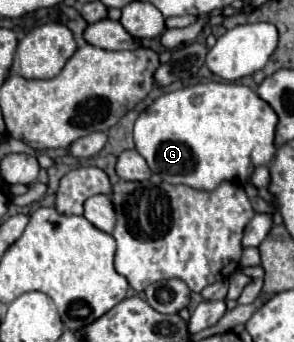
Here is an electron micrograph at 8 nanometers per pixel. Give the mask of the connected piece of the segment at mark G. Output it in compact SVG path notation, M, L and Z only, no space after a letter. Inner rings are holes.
M207 82L207 84L197 84L197 86L189 86L189 88L181 88L175 92L167 92L161 94L145 112L139 114L139 118L135 120L135 130L133 130L133 138L135 138L135 148L137 152L147 160L151 172L159 174L165 182L169 184L185 184L197 190L215 190L223 180L231 180L231 182L245 182L253 170L257 166L269 164L269 160L275 156L275 126L277 126L277 114L271 110L271 106L267 102L263 102L251 88L243 86L243 84L233 84L233 82Z

